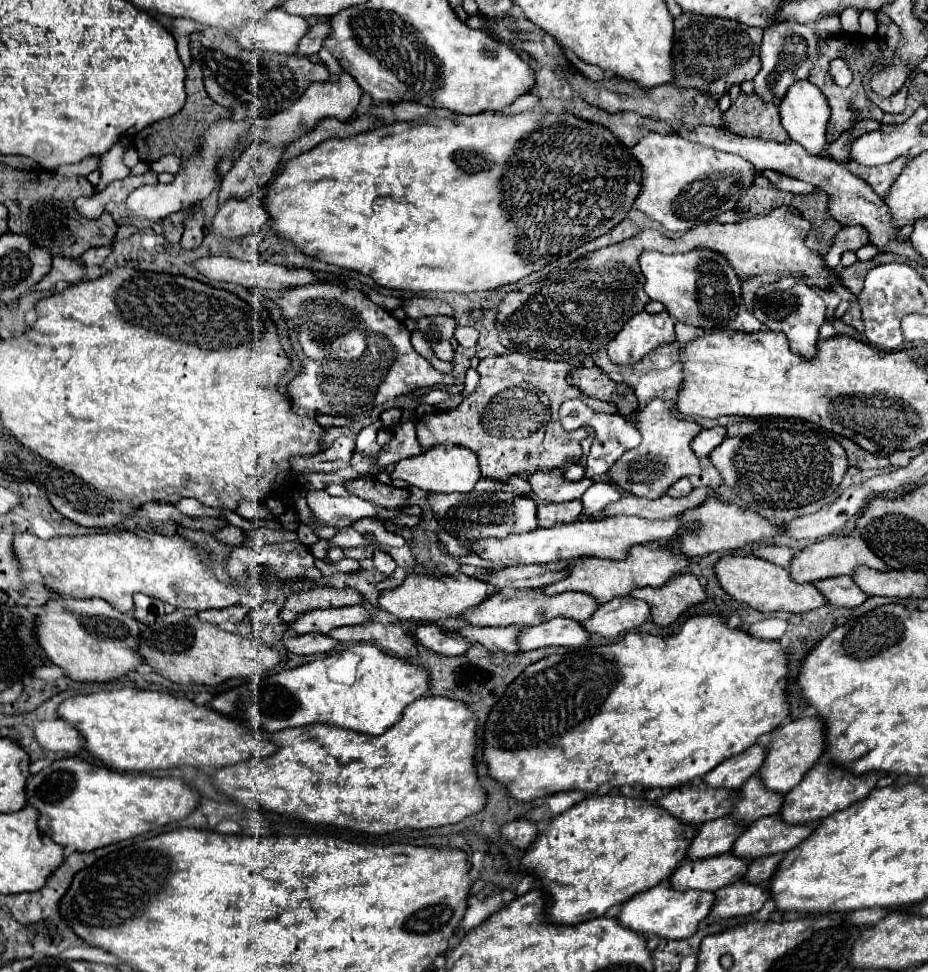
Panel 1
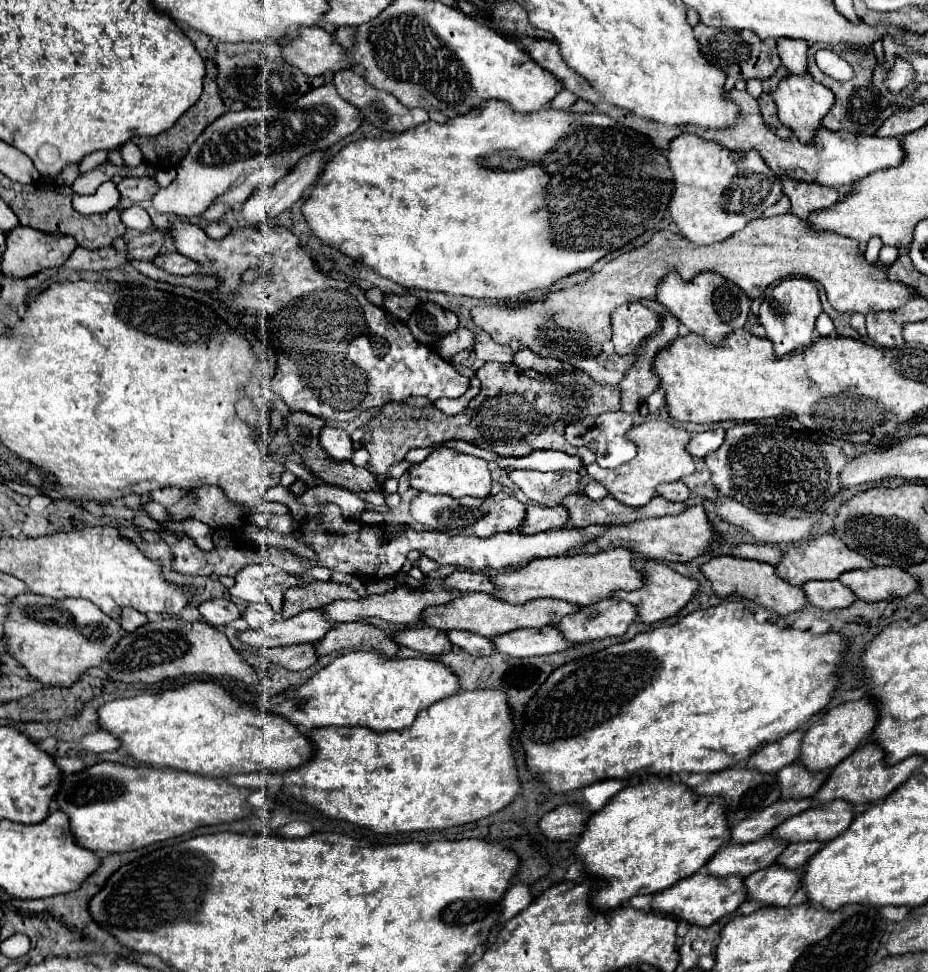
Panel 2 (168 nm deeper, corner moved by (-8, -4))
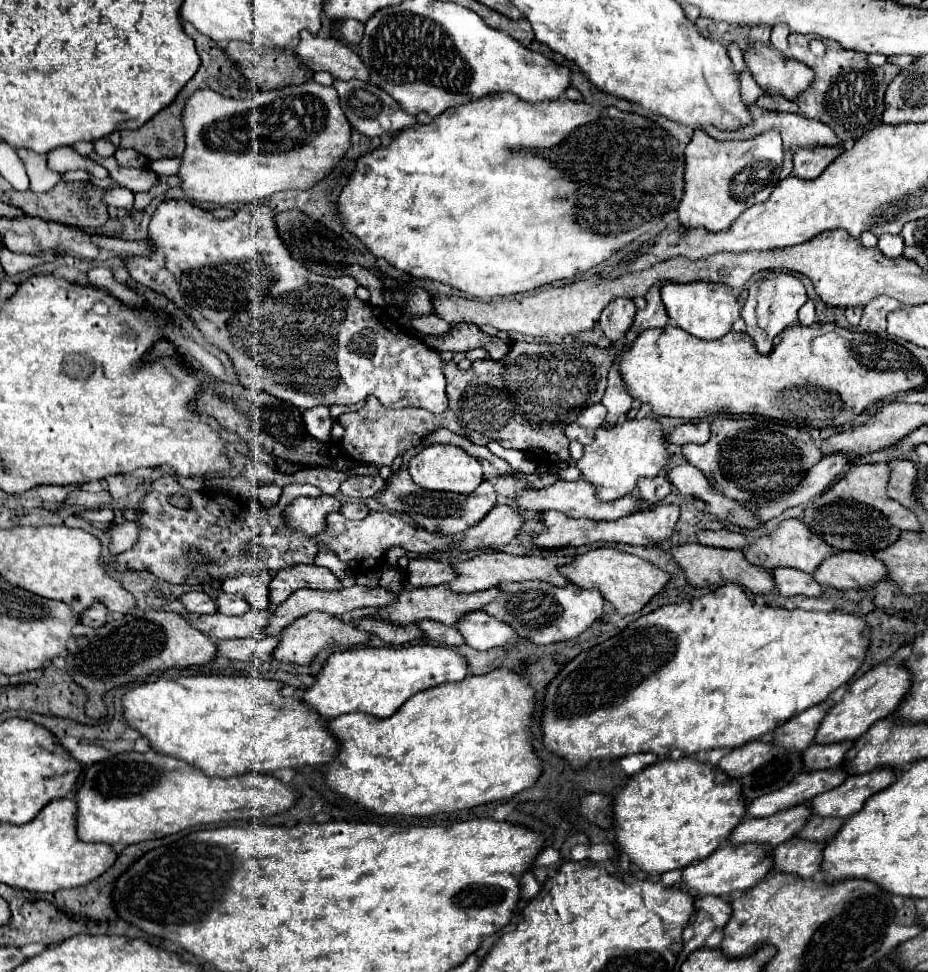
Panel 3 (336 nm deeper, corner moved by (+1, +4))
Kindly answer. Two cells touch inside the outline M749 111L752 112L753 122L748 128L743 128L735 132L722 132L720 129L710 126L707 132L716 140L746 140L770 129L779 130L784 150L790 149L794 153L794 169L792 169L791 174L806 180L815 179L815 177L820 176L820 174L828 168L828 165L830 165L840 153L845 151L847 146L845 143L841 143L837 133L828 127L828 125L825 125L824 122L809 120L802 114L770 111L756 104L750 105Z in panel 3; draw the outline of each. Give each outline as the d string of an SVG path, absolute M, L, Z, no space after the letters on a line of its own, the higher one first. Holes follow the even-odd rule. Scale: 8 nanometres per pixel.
M756 104L750 105L749 111L752 112L753 122L748 128L743 128L735 132L722 132L720 129L710 126L707 129L707 132L716 140L746 140L770 129L776 129L779 130L779 133L781 134L784 150L790 149L792 151L799 149L800 147L816 148L818 146L835 146L841 144L837 133L835 133L832 128L825 125L824 122L809 120L802 114L770 111L764 109L764 107L759 107L759 105Z
M847 145L818 146L816 148L800 147L793 150L793 168L791 174L801 179L815 179L828 165L845 151Z

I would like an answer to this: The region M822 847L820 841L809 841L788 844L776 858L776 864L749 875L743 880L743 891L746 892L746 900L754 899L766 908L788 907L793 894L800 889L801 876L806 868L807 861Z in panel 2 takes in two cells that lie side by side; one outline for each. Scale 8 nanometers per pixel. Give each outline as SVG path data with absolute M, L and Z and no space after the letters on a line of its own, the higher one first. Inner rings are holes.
M820 841L788 844L787 848L777 856L776 864L792 870L806 868L807 861L821 847L822 842Z
M773 864L743 880L746 900L754 899L766 908L788 907L793 894L800 889L804 868L792 870Z

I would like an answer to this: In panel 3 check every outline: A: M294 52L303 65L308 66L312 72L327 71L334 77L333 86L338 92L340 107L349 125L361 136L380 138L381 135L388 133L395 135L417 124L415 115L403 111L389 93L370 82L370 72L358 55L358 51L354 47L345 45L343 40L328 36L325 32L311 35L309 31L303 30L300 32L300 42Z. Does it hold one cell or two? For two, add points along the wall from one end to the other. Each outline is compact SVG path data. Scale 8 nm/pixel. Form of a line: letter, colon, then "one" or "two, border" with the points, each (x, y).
A: two, border (335, 80), (356, 78), (369, 82)

